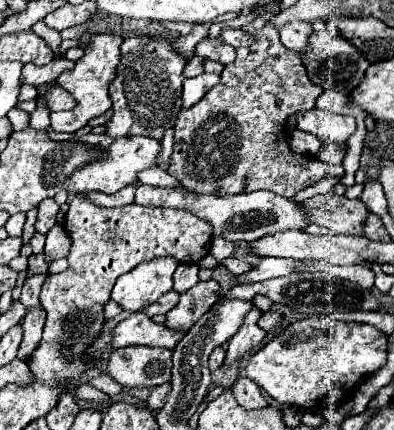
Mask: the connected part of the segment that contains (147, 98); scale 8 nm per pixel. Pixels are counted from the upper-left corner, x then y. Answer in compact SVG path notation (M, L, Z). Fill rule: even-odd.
M161 34L145 36L135 50L121 56L117 78L109 86L113 116L105 122L105 134L109 134L111 138L147 136L163 140L165 130L175 126L177 114L183 108L181 84L185 80L185 64L187 56L179 54L173 48L173 40L163 38Z

